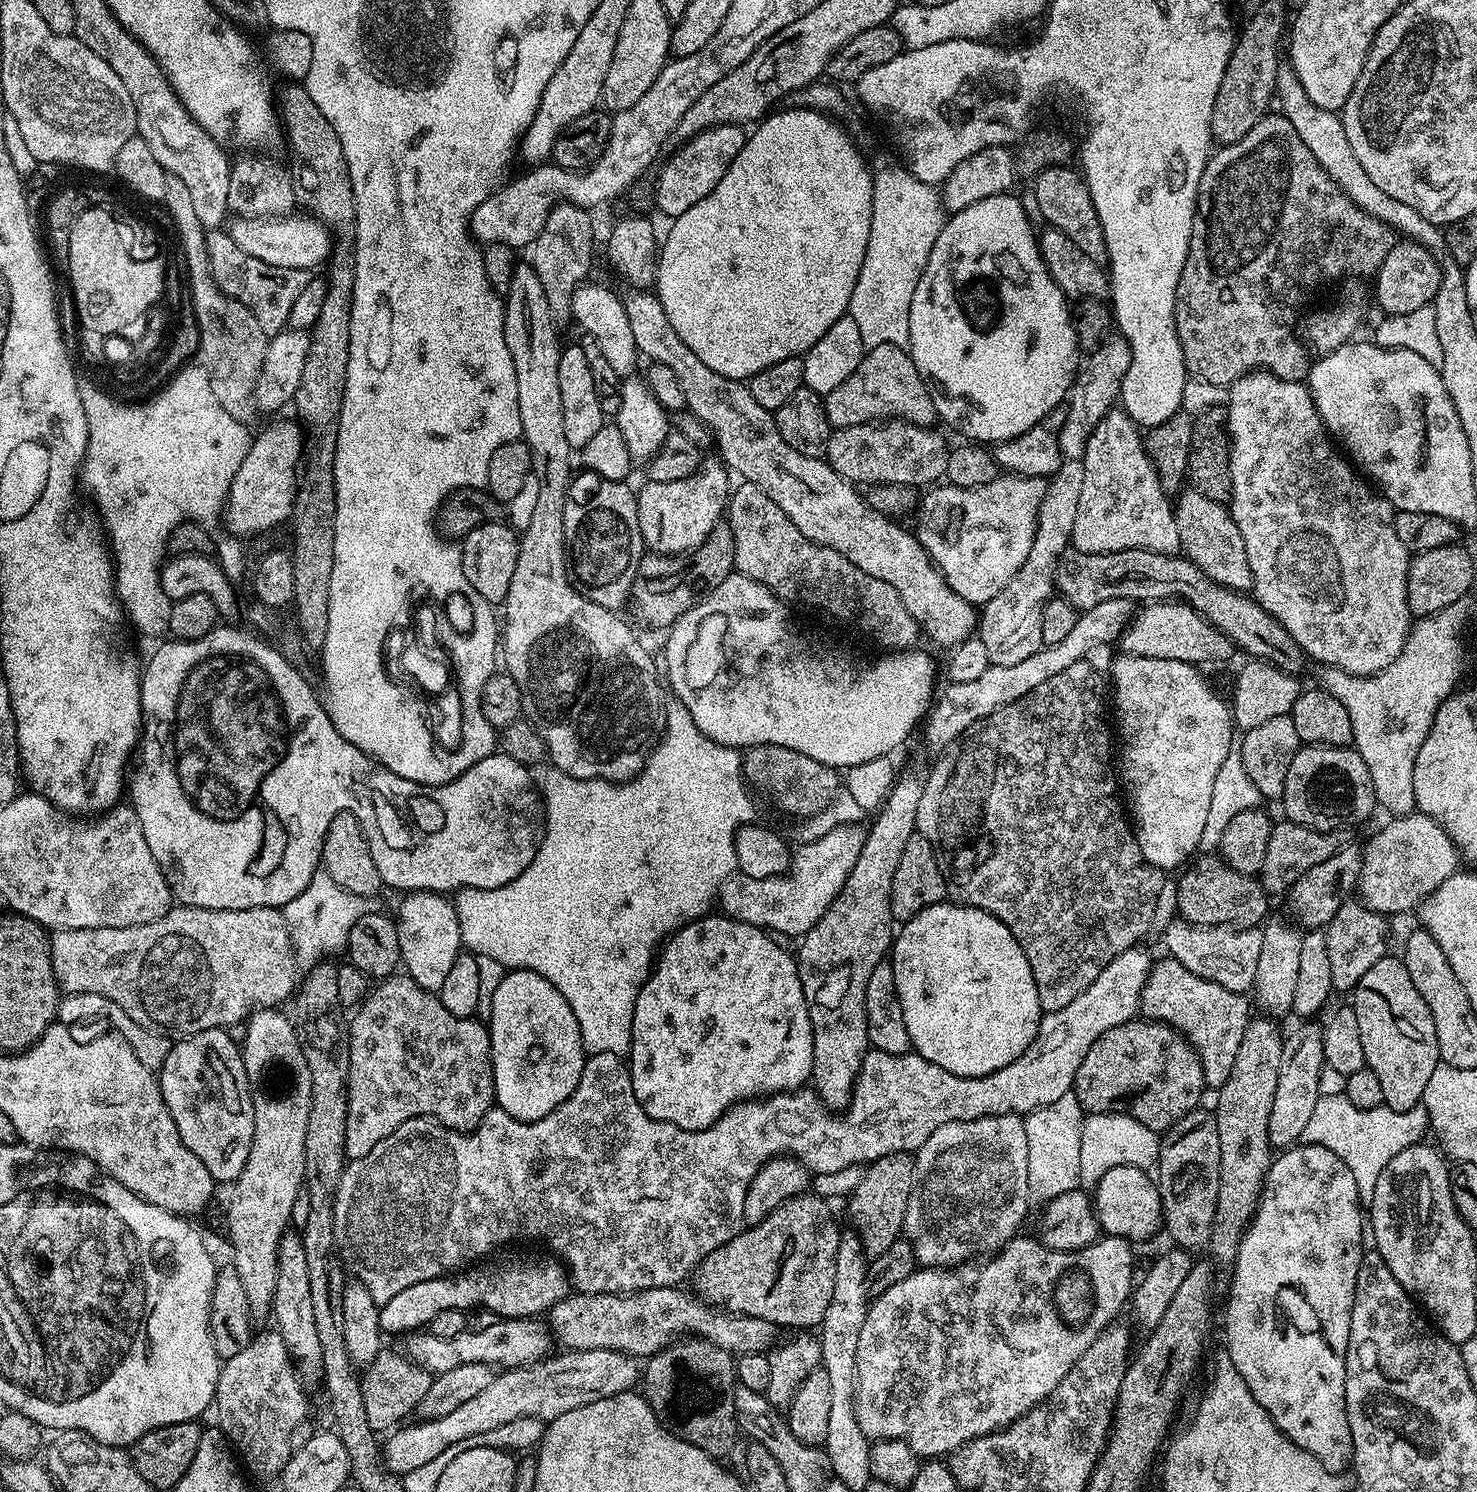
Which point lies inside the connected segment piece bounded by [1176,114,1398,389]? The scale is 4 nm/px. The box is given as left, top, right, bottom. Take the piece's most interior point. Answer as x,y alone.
1301,231

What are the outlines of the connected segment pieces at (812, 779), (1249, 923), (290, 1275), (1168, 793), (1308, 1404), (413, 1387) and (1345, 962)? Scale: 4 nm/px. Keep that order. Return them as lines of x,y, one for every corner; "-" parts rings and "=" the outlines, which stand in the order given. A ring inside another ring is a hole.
759,744
747,749
742,756
742,775
747,787
757,788
778,811
799,818
826,810
842,784
837,769
827,768
806,754
798,754
798,750
777,744
=
1219,855
1193,859
1183,869
1184,877
1176,888
1176,908
1179,919
1192,924
1254,928
1265,923
1269,893
1264,891
1259,879
1247,872
1234,870
-
1265,915
1265,916
1264,916
=
285,1231
278,1246
278,1278
274,1282
271,1319
276,1319
275,1331
286,1342
286,1350
296,1365
296,1375
305,1386
319,1385
324,1378
322,1342
318,1342
318,1329
314,1326
314,1301
310,1298
310,1273
306,1267
304,1238
299,1231
=
1177,660
1124,663
1128,664
1114,665
1112,680
1110,676
1110,692
1116,695
1114,728
1118,733
1118,756
1124,759
1124,765
1118,768
1118,784
1134,817
1134,831
1142,858
1161,870
1179,869
1193,859
1192,851
1204,840
1204,815
1210,810
1214,778
1218,778
1218,769
1222,767
1222,762
1226,762
1230,742
1234,739
1230,704
1225,697
1223,700
1216,696
1197,665
=
1303,1142
1281,1151
1273,1159
1256,1212
1252,1215
1252,1221
1249,1222
1248,1229
1244,1231
1244,1237
1238,1246
1236,1263
1231,1269
1231,1272
1233,1271
1232,1289
1228,1292
1228,1305
1224,1308
1223,1347
1230,1354
1230,1362
1234,1362
1234,1370
1238,1370
1242,1382
1246,1382
1246,1386
1249,1387
1250,1394
1254,1394
1254,1398
1258,1400
1258,1406
1266,1410
1266,1414
1273,1419
1284,1435
1302,1450
1309,1451
1314,1458
1318,1458
1334,1474
1339,1474
1343,1468
1348,1470
1353,1467
1354,1442
1346,1414
1346,1362
1344,1359
1350,1342
1350,1314
1354,1306
1356,1279
1366,1251
1366,1245
1364,1245
1366,1216
1365,1213
1363,1216
1360,1211
1362,1211
1362,1205
1358,1198
1358,1185
1354,1183
1354,1174
1350,1174
1350,1166
1346,1166
1346,1162
1338,1158
1338,1154
1326,1150
1326,1146
=
381,1350
374,1362
370,1362
360,1376
362,1406
366,1406
366,1422
370,1422
370,1426
378,1434
387,1433
403,1425
409,1419
407,1416
411,1414
412,1408
413,1412
419,1409
422,1398
426,1398
426,1390
430,1390
432,1385
433,1373
420,1368
399,1351
396,1352
=
1349,898
1342,906
1338,906
1338,914
1334,914
1327,928
1323,929
1326,951
1330,958
1330,982
1337,993
1351,993
1362,974
1366,974
1366,970
1370,970
1370,966
1374,966
1374,962
1378,962
1389,951
1387,923
1389,924
1389,921
1381,913
1370,910
1359,899

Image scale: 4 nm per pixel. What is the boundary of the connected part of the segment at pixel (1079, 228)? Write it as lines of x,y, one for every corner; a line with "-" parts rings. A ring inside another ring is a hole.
1049,166
1036,173
1032,188
1032,196
1036,199
1036,208
1047,227
1062,230
1070,242
1075,242
1094,262
1107,265
1108,251
1106,238
1102,234
1102,222
1098,218
1098,210
1094,210
1094,198
1090,198
1090,190
1086,186
1083,175
1075,167

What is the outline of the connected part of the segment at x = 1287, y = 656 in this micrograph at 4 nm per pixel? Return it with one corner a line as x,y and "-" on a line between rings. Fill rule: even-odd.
1123,548
1117,552
1089,550
1065,552
1056,567
1055,591
1069,600
1080,612
1098,606
1098,602
1110,602
1112,598
1126,598
1133,602
1183,602
1188,604
1198,615
1206,618
1222,634
1226,634
1237,649
1245,652
1245,657
1253,660
1265,660
1266,663
1281,668
1284,672
1299,673
1299,668
1306,663
1303,650
1290,638
1288,631
1276,621
1268,611
1251,595
1235,592
1233,588
1222,586
1212,581
1193,561
1180,554
1154,552
1151,548

